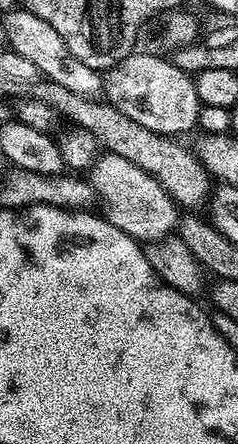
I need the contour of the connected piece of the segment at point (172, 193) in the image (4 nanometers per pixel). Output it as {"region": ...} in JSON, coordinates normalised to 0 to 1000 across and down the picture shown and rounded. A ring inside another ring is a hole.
{"region":[[[168,178],[126,189],[126,221],[206,232],[231,248],[256,255],[256,261],[273,270],[294,268],[311,275],[303,279],[378,295],[416,318],[424,333],[441,342],[487,347],[496,354],[521,354],[521,358],[588,376],[605,387],[622,387],[639,401],[672,412],[697,437],[731,450],[752,468],[777,471],[782,466],[790,471],[777,473],[807,475],[819,473],[807,468],[840,464],[853,455],[861,459],[878,450],[891,435],[891,419],[882,421],[882,412],[891,414],[887,392],[845,369],[836,351],[811,338],[798,342],[739,320],[752,315],[689,300],[630,295],[626,288],[597,284],[597,279],[563,275],[563,268],[534,266],[529,259],[513,257],[513,250],[496,250],[487,241],[441,225],[324,214],[311,205],[290,205],[277,196],[248,194],[244,187],[197,178]]]}

